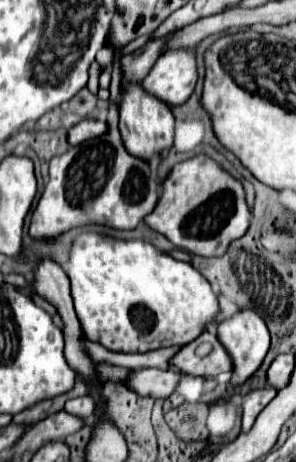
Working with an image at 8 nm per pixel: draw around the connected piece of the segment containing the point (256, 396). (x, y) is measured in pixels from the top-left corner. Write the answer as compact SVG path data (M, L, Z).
M267 386L267 388L259 388L259 390L251 390L249 394L243 396L243 432L249 432L255 418L259 416L259 412L267 406L267 402L271 402L271 398L275 398L277 390Z

